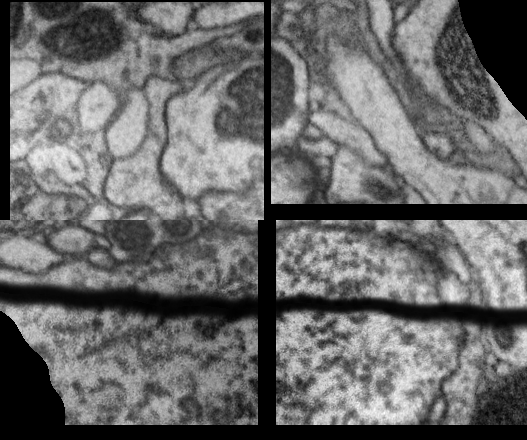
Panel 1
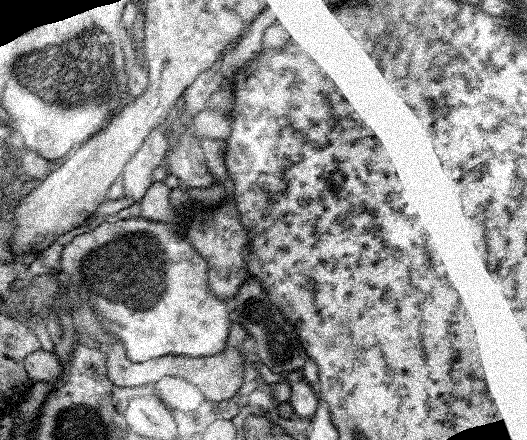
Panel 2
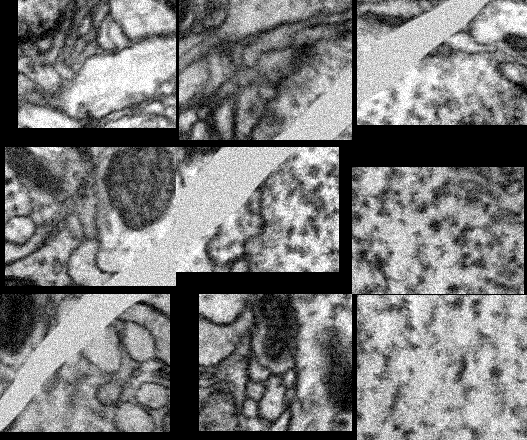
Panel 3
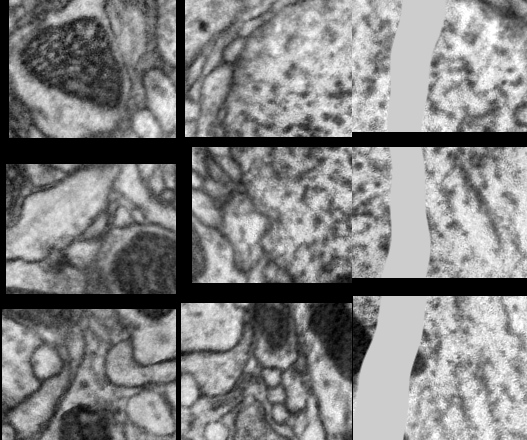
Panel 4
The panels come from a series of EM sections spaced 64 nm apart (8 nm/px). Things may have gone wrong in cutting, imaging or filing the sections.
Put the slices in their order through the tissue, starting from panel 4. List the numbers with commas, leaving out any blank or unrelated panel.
4, 3, 2, 1

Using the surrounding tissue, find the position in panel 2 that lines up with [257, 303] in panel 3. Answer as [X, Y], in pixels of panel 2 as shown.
[245, 318]

